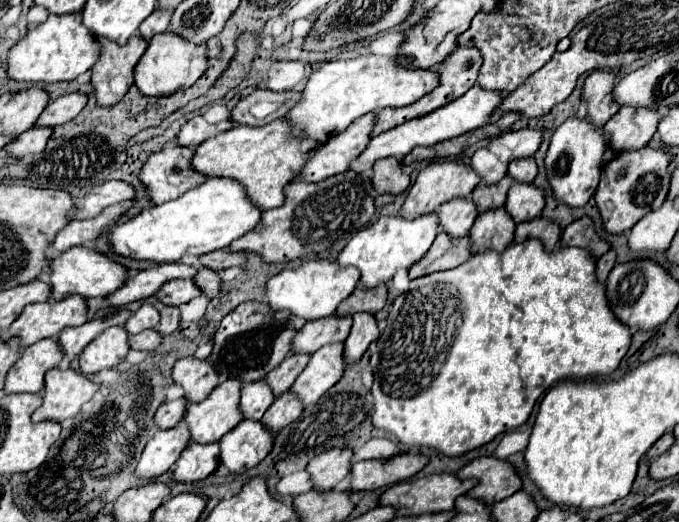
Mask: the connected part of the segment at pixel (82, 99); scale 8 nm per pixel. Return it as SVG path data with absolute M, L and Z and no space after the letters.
M70 93L70 95L58 97L56 101L46 105L42 115L34 123L34 127L50 127L50 129L54 129L54 127L66 125L84 109L86 101L88 101L86 95L80 95L80 93Z

